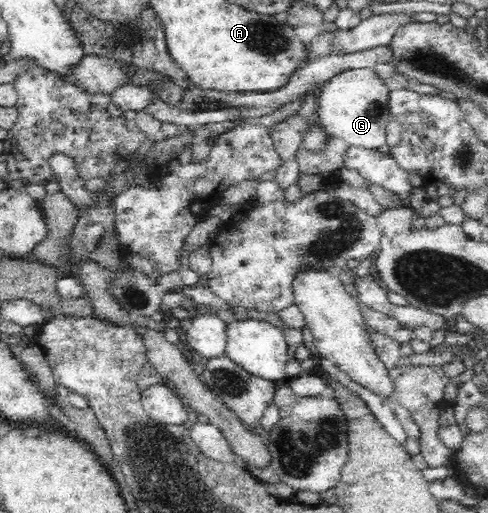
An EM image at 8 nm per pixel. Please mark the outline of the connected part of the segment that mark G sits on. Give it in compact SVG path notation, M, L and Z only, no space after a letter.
M364 67L342 72L324 83L321 89L317 124L329 138L342 138L352 147L374 151L387 145L389 88L373 69Z

